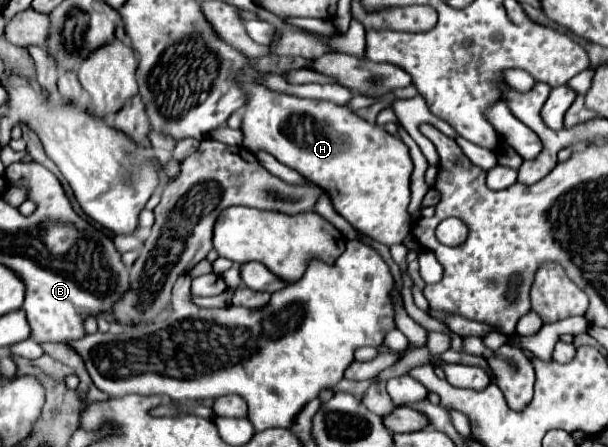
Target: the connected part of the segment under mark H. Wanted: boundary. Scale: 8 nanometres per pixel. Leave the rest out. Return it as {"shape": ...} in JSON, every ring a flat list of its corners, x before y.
{"shape":[[251,66,240,71,236,79,248,94,242,120,246,148,270,152,276,160,318,184,330,194,334,210,368,238,384,246,404,242,410,234,408,204,414,164,408,146,398,136,366,122,348,106,272,92,254,82]]}

